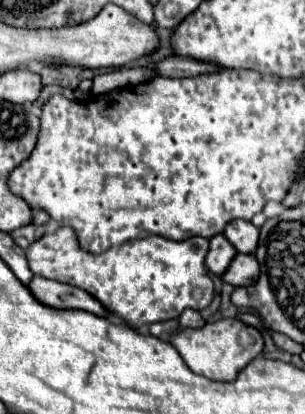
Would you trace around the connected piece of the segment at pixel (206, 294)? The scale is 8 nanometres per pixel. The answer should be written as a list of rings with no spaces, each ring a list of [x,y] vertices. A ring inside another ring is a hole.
[[[62,226],[56,232],[34,240],[26,258],[36,276],[82,288],[94,296],[108,314],[118,316],[132,328],[140,328],[144,324],[178,318],[186,308],[202,310],[212,302],[214,284],[204,268],[206,252],[206,238],[200,236],[182,242],[148,236],[124,242],[118,248],[112,246],[104,254],[90,254],[76,244],[74,230]]]

